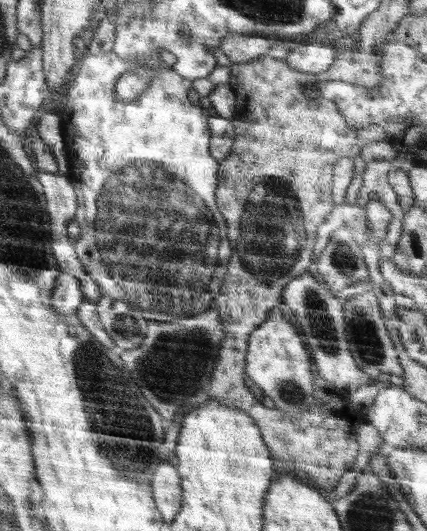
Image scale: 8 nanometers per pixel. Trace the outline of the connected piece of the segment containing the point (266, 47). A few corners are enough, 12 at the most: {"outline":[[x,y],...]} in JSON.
{"outline":[[228,34],[220,50],[233,63],[268,54],[268,38]]}

